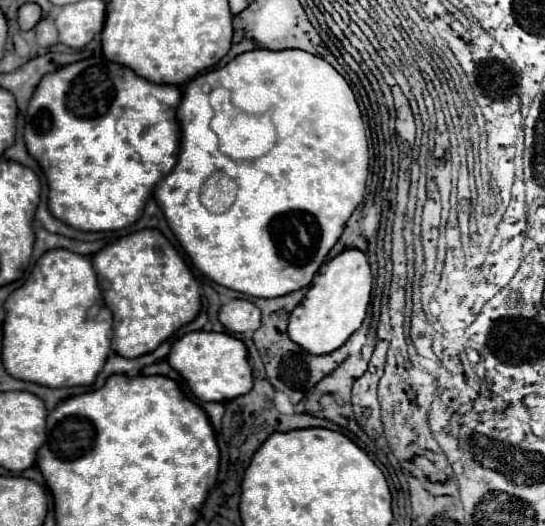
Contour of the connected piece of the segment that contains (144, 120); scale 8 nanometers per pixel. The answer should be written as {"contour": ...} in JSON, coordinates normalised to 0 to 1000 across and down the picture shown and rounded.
{"contour":[[[150,112],[143,120],[128,120],[117,124],[110,131],[103,131],[99,139],[88,139],[77,146],[77,154],[70,158],[62,184],[55,188],[51,211],[48,211],[48,238],[44,238],[44,268],[51,279],[51,291],[73,310],[88,352],[92,352],[92,371],[88,371],[88,394],[92,405],[99,413],[106,413],[110,420],[150,435],[150,439],[217,439],[228,435],[235,428],[242,428],[264,401],[268,382],[275,378],[283,352],[308,333],[308,325],[316,325],[316,317],[323,314],[327,302],[327,283],[330,283],[330,238],[323,230],[323,203],[330,200],[330,169],[323,162],[290,162],[279,158],[257,143],[250,143],[242,131],[206,120],[198,112]]]}

